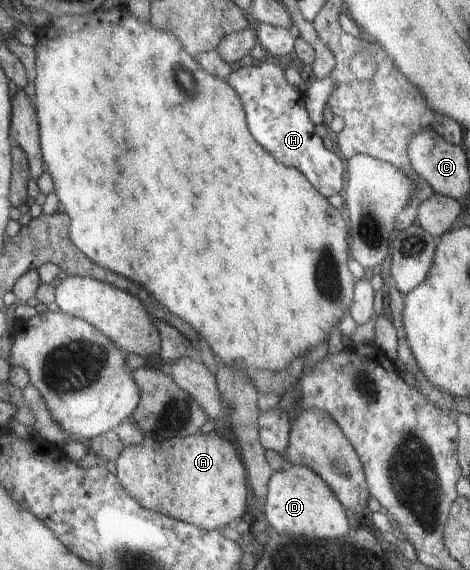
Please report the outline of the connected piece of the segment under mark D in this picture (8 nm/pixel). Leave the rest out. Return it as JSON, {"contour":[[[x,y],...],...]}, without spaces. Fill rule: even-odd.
{"contour":[[[288,465],[272,473],[266,497],[265,517],[277,533],[301,535],[309,539],[337,539],[349,533],[345,509],[331,493],[328,483],[305,465]]]}

